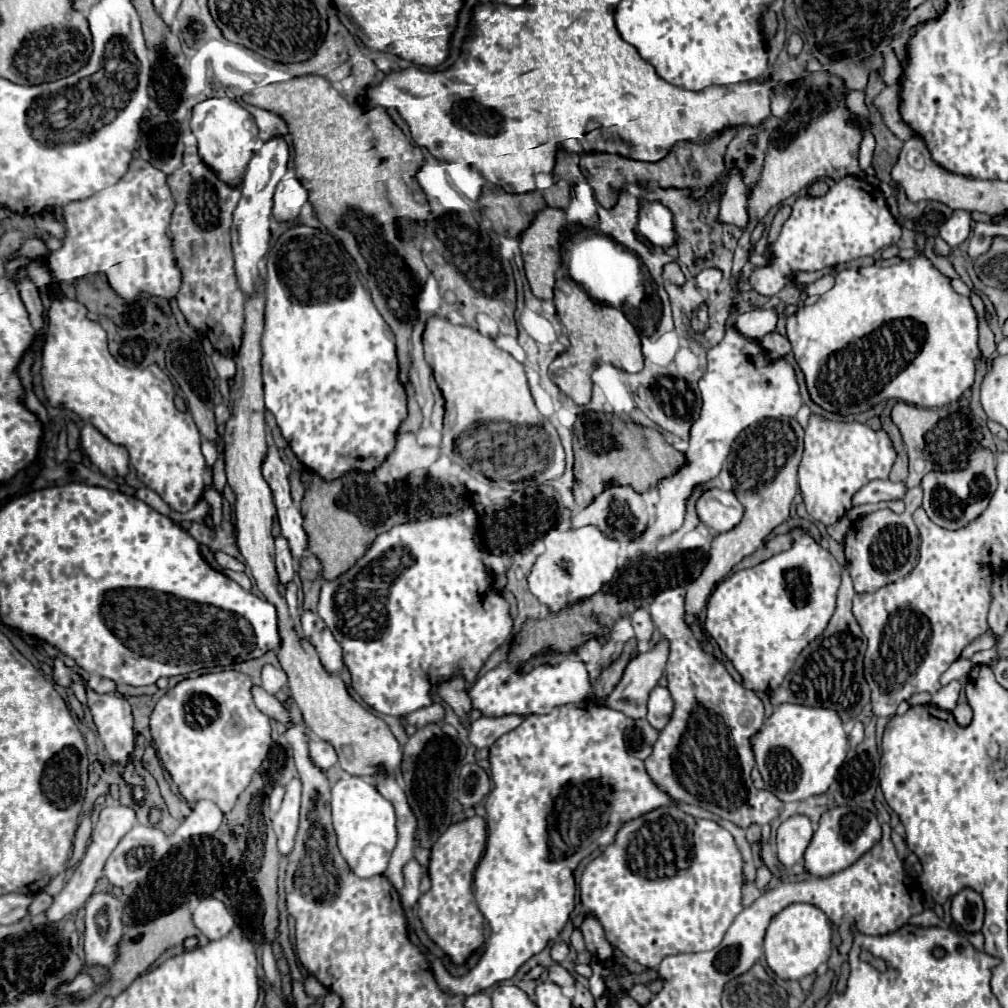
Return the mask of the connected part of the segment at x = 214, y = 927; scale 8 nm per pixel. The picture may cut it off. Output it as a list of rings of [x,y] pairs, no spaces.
[[[203,898],[193,910],[193,922],[209,940],[227,936],[229,930],[235,926],[233,914],[217,898]]]

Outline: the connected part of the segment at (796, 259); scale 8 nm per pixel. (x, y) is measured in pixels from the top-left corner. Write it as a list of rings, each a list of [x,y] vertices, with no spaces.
[[[845,176],[829,188],[827,196],[813,198],[805,194],[795,200],[793,212],[783,224],[777,242],[771,244],[771,264],[753,272],[751,286],[759,294],[773,296],[791,282],[791,272],[795,270],[815,272],[847,264],[861,256],[873,256],[879,250],[897,244],[899,238],[901,226],[891,216],[881,190],[859,176]]]

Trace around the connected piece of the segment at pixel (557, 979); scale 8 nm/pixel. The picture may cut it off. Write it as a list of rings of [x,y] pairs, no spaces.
[[[553,964],[549,968],[549,980],[553,980],[559,986],[573,986],[575,984],[575,978],[563,966],[559,966],[559,964]]]

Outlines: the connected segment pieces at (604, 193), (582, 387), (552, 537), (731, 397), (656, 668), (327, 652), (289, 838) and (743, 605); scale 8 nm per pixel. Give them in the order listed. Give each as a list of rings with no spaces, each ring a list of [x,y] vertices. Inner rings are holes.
[[[727,126],[723,128],[719,134],[713,134],[709,144],[697,144],[697,142],[677,142],[669,154],[659,160],[659,162],[637,162],[631,158],[623,158],[619,154],[599,154],[599,152],[591,152],[591,154],[581,154],[581,162],[579,168],[587,180],[587,184],[593,188],[595,200],[603,206],[603,208],[611,208],[617,202],[619,192],[625,188],[627,182],[635,182],[635,184],[643,184],[643,186],[661,186],[661,188],[691,188],[695,196],[701,196],[709,184],[713,184],[719,174],[723,174],[725,164],[723,164],[723,156],[725,156],[725,148],[727,144],[737,136],[739,126]]]
[[[569,276],[557,278],[553,288],[553,304],[557,316],[567,330],[569,348],[565,348],[549,366],[549,378],[567,394],[575,404],[587,404],[591,400],[591,370],[597,362],[609,362],[625,372],[639,372],[643,368],[643,354],[639,334],[625,318],[625,314],[613,306],[595,302],[587,292]]]
[[[589,524],[569,530],[551,528],[543,536],[543,544],[545,552],[537,556],[527,576],[527,584],[529,590],[539,598],[539,602],[549,610],[561,610],[563,606],[577,602],[579,598],[587,598],[599,592],[601,586],[607,584],[617,572],[617,554],[621,544],[615,538],[605,536],[597,526]]]
[[[735,328],[727,330],[725,338],[709,350],[707,360],[707,374],[699,380],[703,406],[699,418],[691,424],[689,430],[689,448],[685,452],[685,464],[681,464],[675,474],[657,482],[659,502],[655,506],[655,518],[637,538],[629,542],[629,556],[649,550],[655,542],[681,528],[687,496],[697,484],[707,482],[721,472],[723,462],[729,456],[731,444],[741,430],[759,422],[761,418],[795,416],[801,408],[801,396],[793,368],[783,358],[779,362],[769,362],[761,346],[751,338],[741,336]]]
[[[661,638],[651,650],[637,654],[625,668],[621,682],[607,696],[607,706],[639,720],[647,714],[647,698],[663,676],[669,654],[669,642]]]
[[[303,612],[301,624],[303,624],[303,636],[315,646],[323,668],[329,674],[339,674],[339,670],[343,668],[341,646],[337,644],[325,622],[315,612]]]
[[[291,778],[285,784],[285,796],[281,810],[273,816],[273,828],[279,840],[279,852],[287,856],[291,846],[295,844],[297,824],[299,824],[299,804],[301,804],[301,782],[299,778]]]
[[[793,528],[793,546],[765,562],[739,570],[717,584],[707,602],[705,630],[743,676],[743,686],[773,692],[795,658],[827,626],[835,612],[841,568],[803,528]]]

